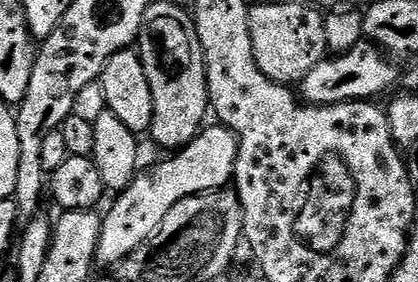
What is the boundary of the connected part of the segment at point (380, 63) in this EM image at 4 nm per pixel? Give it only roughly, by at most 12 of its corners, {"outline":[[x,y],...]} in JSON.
{"outline":[[364,38],[301,81],[308,104],[374,101],[400,69]]}

